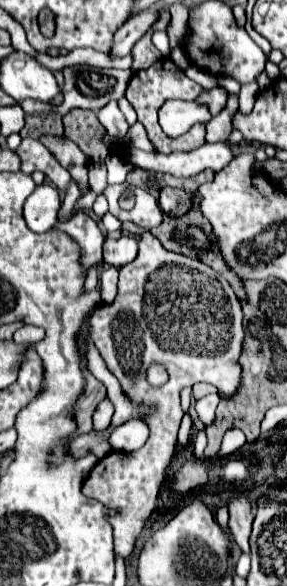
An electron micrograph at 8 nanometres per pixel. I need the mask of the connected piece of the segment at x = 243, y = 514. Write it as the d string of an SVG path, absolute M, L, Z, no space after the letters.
M244 495L240 497L234 497L230 503L228 503L228 509L230 509L230 533L232 533L232 539L236 541L236 545L242 549L242 553L250 553L250 545L248 545L248 539L250 539L250 531L252 531L252 521L254 521L254 515L252 515L252 507L248 503L248 499Z

